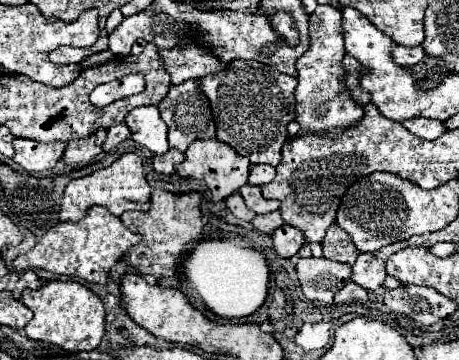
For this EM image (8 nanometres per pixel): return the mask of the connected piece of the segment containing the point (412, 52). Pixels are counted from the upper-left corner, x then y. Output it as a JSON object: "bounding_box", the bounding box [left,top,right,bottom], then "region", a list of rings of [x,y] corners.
{"bounding_box":[391,45,425,67],"region":[[[393,45],[393,49],[391,49],[391,59],[399,67],[413,67],[423,57],[425,57],[425,51],[423,51],[421,45],[419,47],[413,47],[413,49],[405,49],[403,45]]]}

